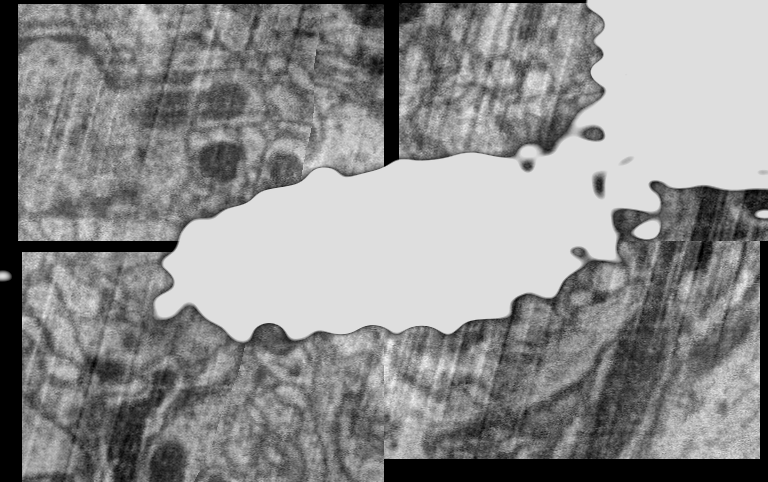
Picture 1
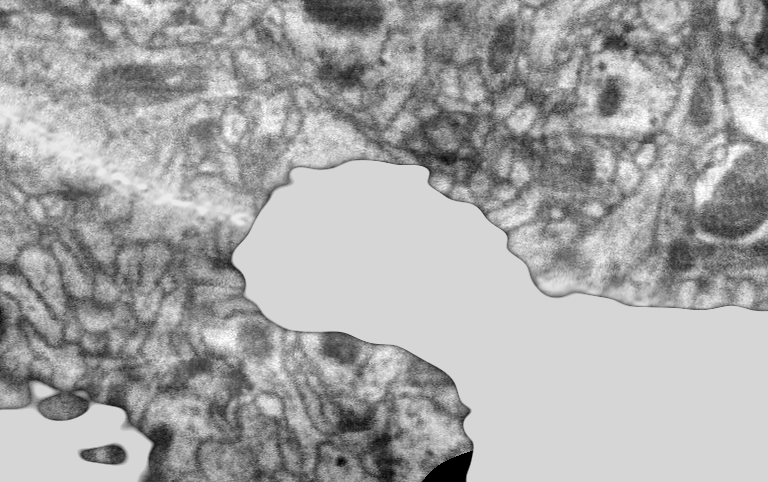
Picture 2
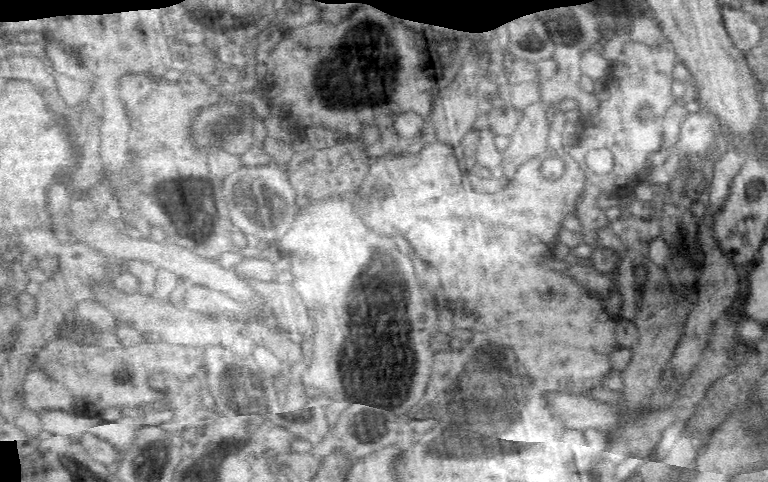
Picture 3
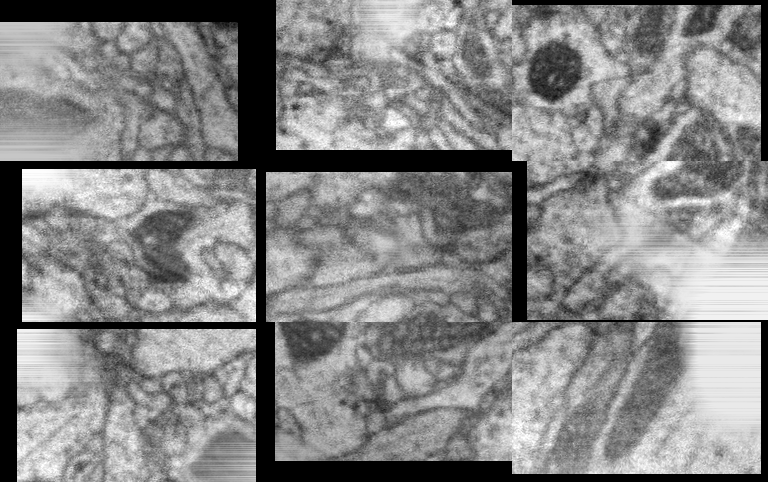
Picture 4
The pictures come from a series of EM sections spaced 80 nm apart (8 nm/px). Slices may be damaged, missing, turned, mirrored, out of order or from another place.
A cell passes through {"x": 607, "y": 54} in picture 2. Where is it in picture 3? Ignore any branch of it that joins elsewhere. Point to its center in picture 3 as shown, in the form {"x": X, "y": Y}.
{"x": 639, "y": 89}

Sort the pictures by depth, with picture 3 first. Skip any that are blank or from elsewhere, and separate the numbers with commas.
3, 1, 2, 4

